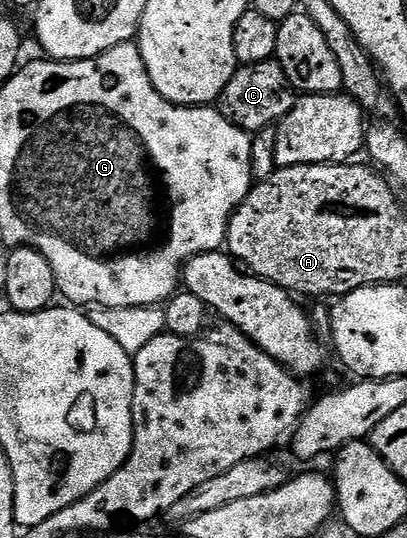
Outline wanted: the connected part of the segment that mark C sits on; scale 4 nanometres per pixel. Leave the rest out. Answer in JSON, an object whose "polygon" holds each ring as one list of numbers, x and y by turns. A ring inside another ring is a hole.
{"polygon":[[268,59,262,63,247,63,238,66,237,72,227,81,219,100,219,110,231,125,250,133,256,133,280,124,287,113,291,113,295,92,287,73,280,63]]}

